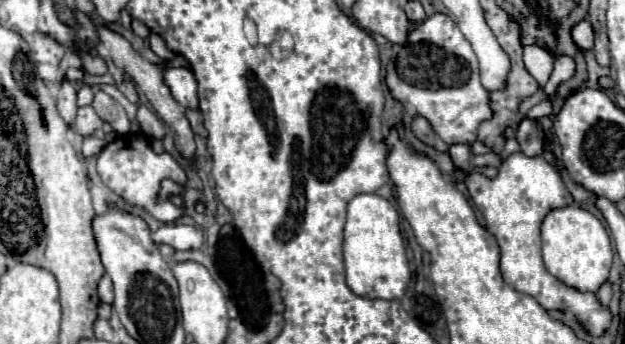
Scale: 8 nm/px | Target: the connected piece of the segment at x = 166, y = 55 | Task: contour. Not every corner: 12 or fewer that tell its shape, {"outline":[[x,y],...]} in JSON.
{"outline":[[151,34],[153,52],[163,60],[175,58],[159,34]]}

